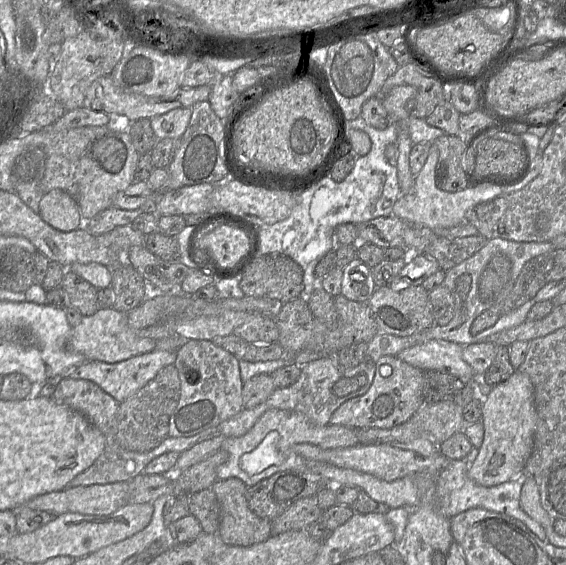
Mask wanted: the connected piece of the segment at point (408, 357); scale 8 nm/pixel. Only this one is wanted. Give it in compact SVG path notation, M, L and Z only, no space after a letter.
M429 340L403 350L397 357L421 371L430 369L446 372L464 383L475 376L472 367L463 359L463 346L450 341Z

